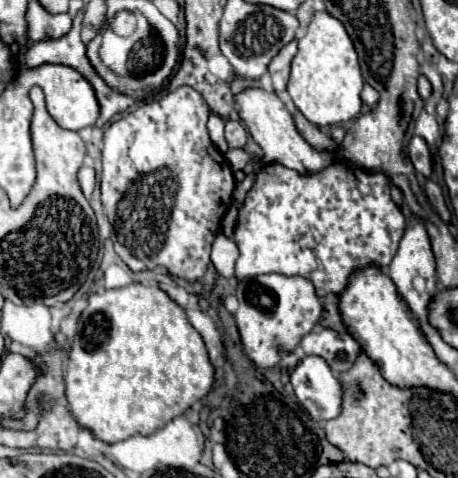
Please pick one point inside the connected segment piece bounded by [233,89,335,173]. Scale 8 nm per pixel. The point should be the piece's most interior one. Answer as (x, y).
(262, 112)

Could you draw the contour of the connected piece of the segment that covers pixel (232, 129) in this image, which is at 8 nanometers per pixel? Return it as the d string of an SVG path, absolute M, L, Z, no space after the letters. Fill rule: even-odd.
M227 119L227 121L225 121L225 139L227 139L229 149L243 147L245 141L247 141L247 131L245 131L245 127L243 127L239 121Z

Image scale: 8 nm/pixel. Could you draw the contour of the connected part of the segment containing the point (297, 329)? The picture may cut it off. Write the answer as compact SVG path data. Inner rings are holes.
M279 273L257 275L237 285L239 309L235 311L235 321L241 335L243 353L261 369L277 365L287 353L297 347L297 341L309 333L321 313L319 297L315 295L313 283L305 277L287 277Z

